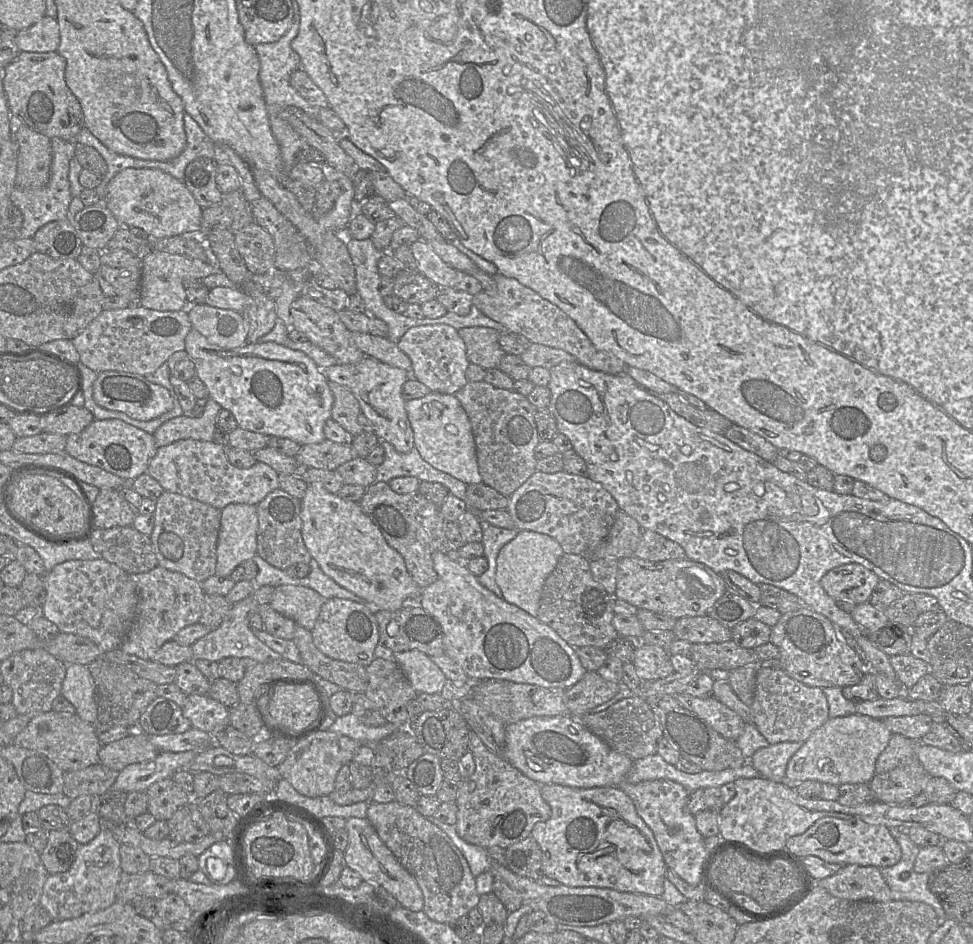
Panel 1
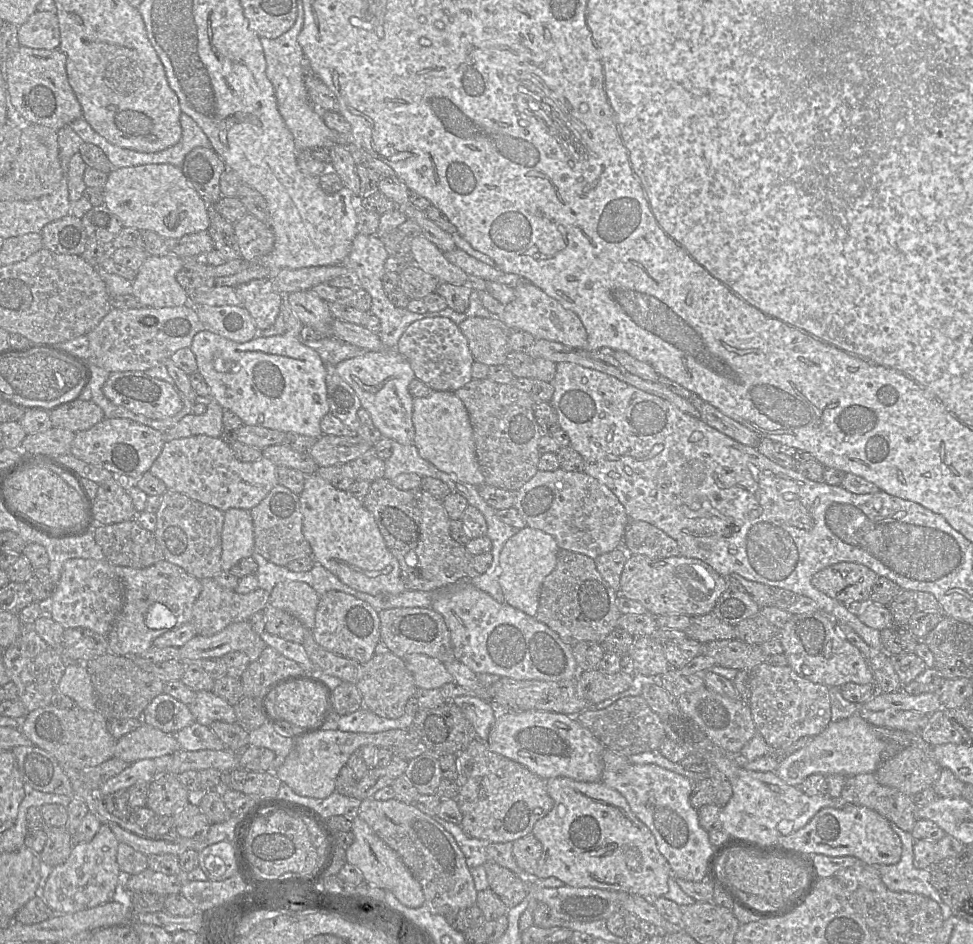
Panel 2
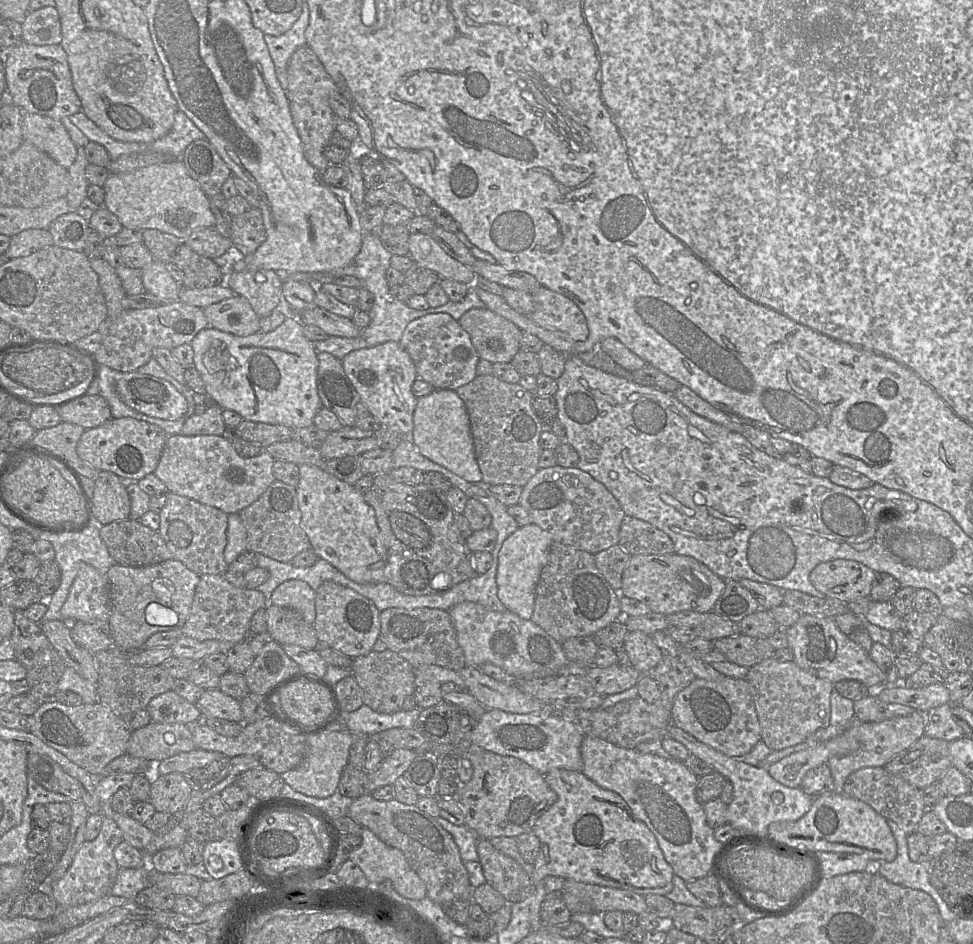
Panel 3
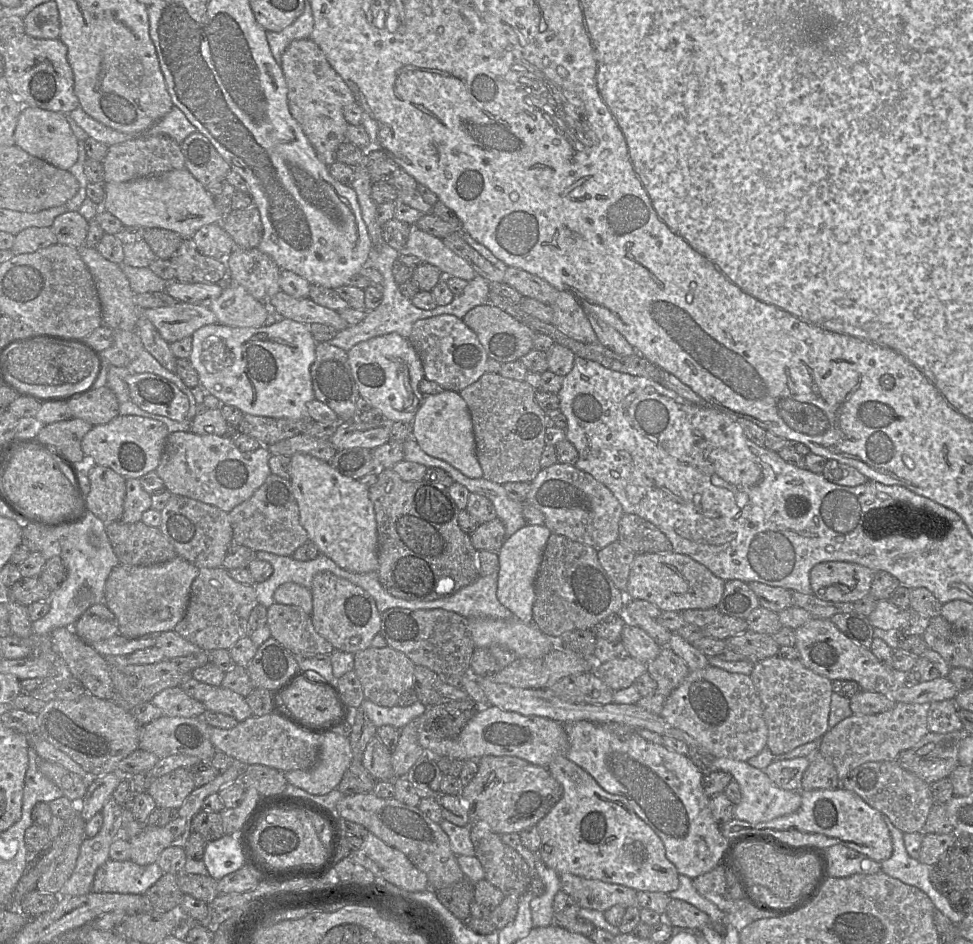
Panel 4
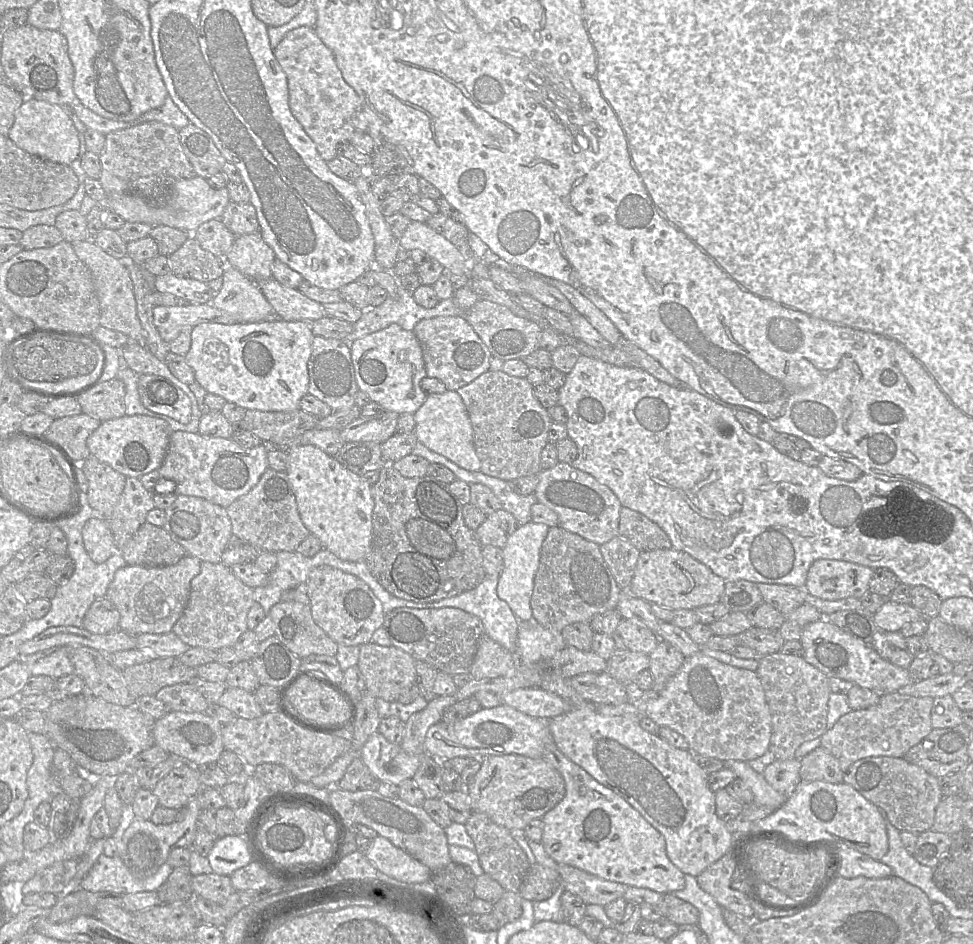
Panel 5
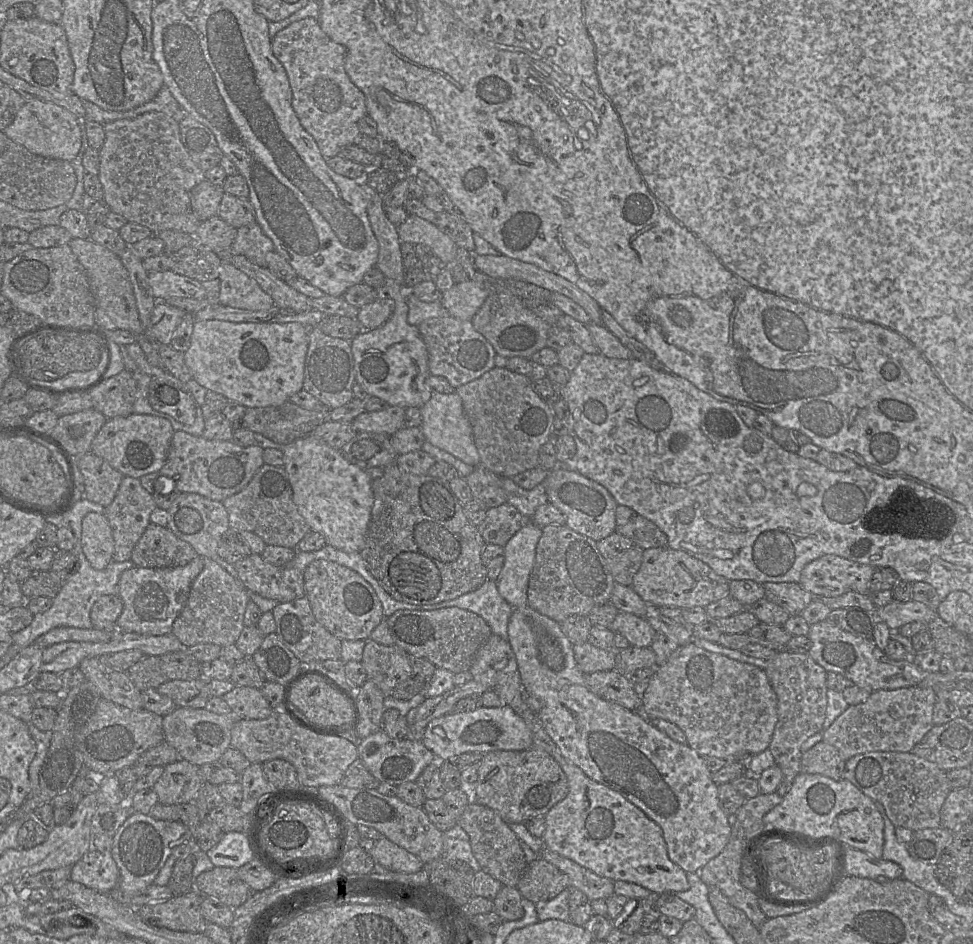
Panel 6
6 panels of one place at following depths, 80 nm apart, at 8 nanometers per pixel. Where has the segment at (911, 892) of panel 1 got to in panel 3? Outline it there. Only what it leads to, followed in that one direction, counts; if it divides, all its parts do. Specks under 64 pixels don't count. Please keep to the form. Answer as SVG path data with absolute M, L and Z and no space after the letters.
M892 820L887 823L897 842L897 856L892 862L879 862L874 867L875 871L888 881L916 890L926 892L937 904L941 919L944 924L957 918L950 910L938 891L930 883L929 863L916 863L909 857L906 834Z

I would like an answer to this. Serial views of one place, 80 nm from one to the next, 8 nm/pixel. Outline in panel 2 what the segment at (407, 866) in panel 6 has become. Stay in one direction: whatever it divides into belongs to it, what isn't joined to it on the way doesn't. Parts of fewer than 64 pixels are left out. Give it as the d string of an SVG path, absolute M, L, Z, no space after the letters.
M359 817L352 820L351 832L354 835L354 841L346 849L346 862L359 869L364 881L384 890L391 891L404 906L409 908L422 906L425 898L421 885L413 877L398 853L380 839L369 825Z

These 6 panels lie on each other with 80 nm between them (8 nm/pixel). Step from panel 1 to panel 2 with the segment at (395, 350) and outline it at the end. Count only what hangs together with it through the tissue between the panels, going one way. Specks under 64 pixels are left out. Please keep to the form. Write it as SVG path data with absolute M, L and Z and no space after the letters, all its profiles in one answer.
M336 318L333 321L333 337L368 352L380 352L386 349L378 334L372 333L362 325Z

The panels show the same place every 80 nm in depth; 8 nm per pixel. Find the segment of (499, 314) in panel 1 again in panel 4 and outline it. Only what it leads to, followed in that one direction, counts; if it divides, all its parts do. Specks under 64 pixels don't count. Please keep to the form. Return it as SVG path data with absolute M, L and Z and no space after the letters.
M560 291L551 307L554 313L551 324L563 334L581 343L598 343L586 311L572 293Z

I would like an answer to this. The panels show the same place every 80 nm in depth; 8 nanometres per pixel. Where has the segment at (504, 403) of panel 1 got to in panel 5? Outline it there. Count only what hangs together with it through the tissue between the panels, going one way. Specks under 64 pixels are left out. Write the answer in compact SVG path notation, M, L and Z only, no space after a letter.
M489 370L468 385L457 390L466 406L474 430L474 445L481 461L480 471L488 476L505 481L519 477L539 475L541 468L541 453L547 443L552 419L534 393L534 386L527 378L506 374L504 371Z

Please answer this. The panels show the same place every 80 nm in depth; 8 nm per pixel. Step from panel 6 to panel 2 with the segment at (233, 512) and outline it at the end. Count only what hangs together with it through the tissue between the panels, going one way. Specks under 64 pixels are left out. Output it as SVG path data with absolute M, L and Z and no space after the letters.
M277 484L266 497L249 510L253 523L254 552L279 566L312 555L310 544L302 531L302 513L299 496L288 488Z

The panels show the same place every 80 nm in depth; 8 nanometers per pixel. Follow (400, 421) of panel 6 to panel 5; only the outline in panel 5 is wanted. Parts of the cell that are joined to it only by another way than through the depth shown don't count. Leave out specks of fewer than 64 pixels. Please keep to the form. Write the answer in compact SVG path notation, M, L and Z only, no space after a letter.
M384 411L376 416L360 416L340 430L345 443L371 441L383 443L396 433L400 414Z

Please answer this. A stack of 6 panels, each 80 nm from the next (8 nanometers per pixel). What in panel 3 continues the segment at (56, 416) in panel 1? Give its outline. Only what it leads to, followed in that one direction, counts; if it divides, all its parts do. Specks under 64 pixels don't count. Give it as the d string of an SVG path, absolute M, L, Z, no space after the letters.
M87 394L57 407L62 422L69 422L85 429L97 427L112 418L107 400L98 394Z

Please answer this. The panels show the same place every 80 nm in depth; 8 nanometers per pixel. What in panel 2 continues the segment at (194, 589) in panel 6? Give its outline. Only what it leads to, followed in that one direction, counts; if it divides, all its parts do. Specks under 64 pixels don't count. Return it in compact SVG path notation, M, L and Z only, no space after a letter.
M214 578L201 579L201 591L193 605L190 622L197 635L212 636L231 623L249 621L250 617L269 604L270 593L257 588L246 594L239 594L235 590L219 585Z

